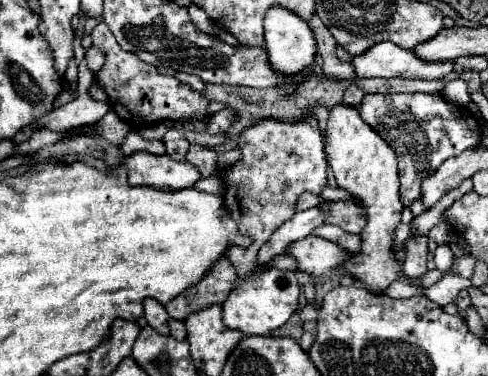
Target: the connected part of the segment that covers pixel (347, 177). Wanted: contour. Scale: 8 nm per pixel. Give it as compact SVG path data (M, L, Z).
M344 103L336 105L336 109L332 109L328 117L324 149L338 187L358 197L360 203L366 207L366 215L368 215L368 223L360 233L362 253L354 255L346 263L346 269L350 275L364 281L372 293L384 293L386 287L400 273L400 265L394 261L394 253L392 253L394 229L400 223L400 213L404 207L398 191L400 181L398 181L396 151L386 141L380 139L380 135L360 117L360 111L356 107Z

